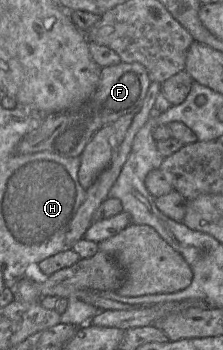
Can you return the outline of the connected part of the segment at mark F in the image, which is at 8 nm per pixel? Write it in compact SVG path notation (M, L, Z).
M137 62L103 67L98 85L88 100L73 110L48 113L39 126L24 135L17 145L19 154L47 151L65 158L80 157L93 135L132 112L144 100L151 80L146 68Z

